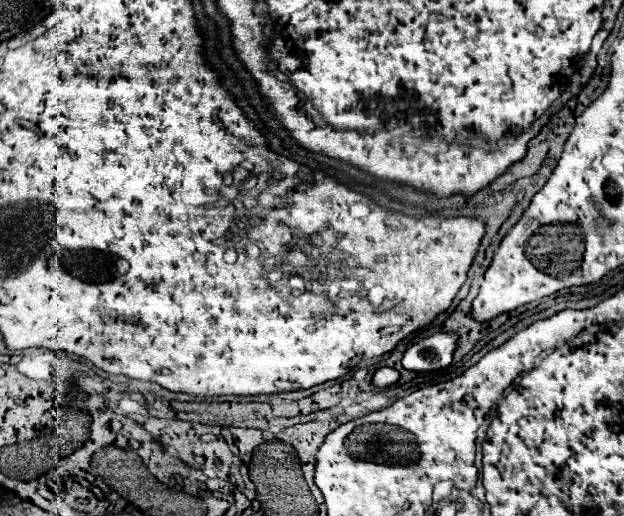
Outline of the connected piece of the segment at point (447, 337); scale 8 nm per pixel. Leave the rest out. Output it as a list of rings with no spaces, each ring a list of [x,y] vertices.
[[[434,334],[416,344],[412,344],[402,358],[402,366],[406,370],[422,372],[422,370],[440,370],[452,362],[452,354],[456,350],[454,334]]]

